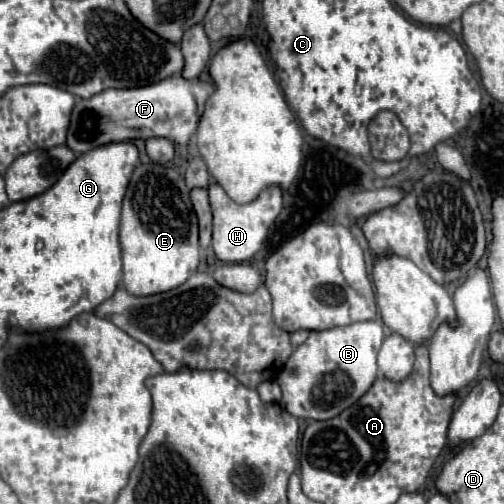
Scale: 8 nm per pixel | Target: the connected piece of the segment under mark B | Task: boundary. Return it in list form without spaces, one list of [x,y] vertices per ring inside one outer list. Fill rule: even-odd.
[[[378,320],[354,322],[350,326],[310,332],[308,340],[286,360],[278,384],[282,388],[282,408],[304,420],[330,420],[350,408],[372,386],[378,366],[376,354],[384,340]]]

